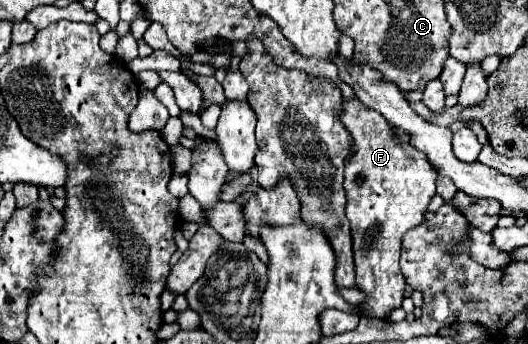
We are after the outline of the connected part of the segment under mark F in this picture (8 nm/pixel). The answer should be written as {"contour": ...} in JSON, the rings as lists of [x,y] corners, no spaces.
{"contour":[[[352,100],[350,104],[342,106],[342,122],[346,130],[352,136],[354,154],[346,164],[344,174],[344,190],[348,196],[346,216],[350,220],[352,228],[352,242],[354,242],[354,268],[356,268],[356,286],[360,292],[366,294],[364,302],[358,304],[358,308],[364,308],[364,316],[372,318],[388,318],[394,308],[402,306],[406,278],[400,272],[398,260],[400,260],[400,248],[402,238],[410,228],[416,228],[426,222],[426,212],[432,196],[436,194],[436,172],[424,160],[424,154],[410,144],[400,142],[394,136],[394,128],[380,116],[378,112],[372,112],[360,104],[360,100]]]}

